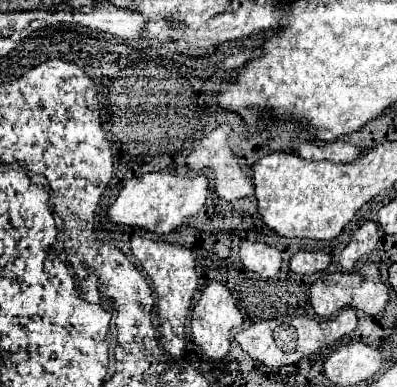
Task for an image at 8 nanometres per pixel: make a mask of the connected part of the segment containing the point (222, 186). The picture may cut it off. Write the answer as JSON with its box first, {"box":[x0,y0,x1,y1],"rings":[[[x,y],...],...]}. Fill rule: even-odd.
{"box":[187,127,253,201],"rings":[[[219,127],[219,129],[215,129],[211,135],[207,135],[207,137],[201,141],[199,147],[193,149],[193,153],[187,157],[187,165],[189,165],[193,171],[203,171],[203,169],[211,167],[213,177],[215,177],[217,197],[223,199],[223,201],[237,201],[237,199],[241,199],[241,197],[253,195],[253,189],[251,189],[249,171],[241,171],[241,167],[239,167],[239,157],[233,153],[231,143],[229,143],[229,137],[231,137],[231,127]]]}

